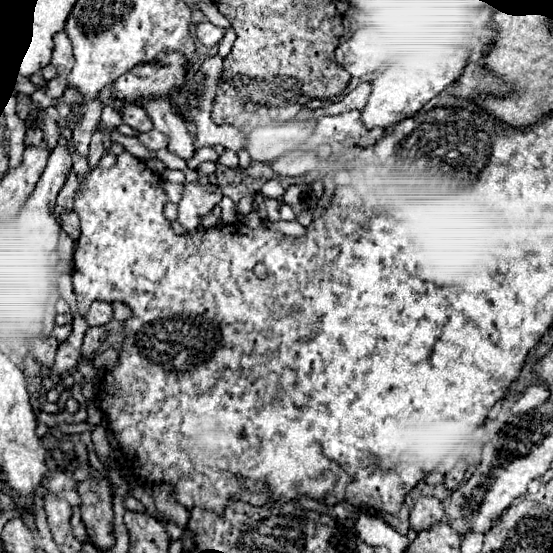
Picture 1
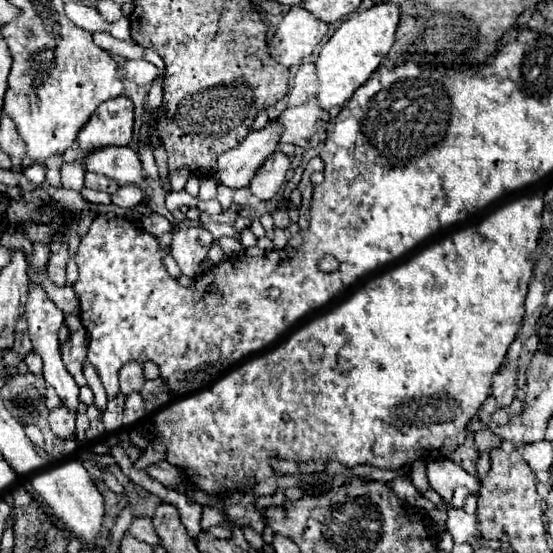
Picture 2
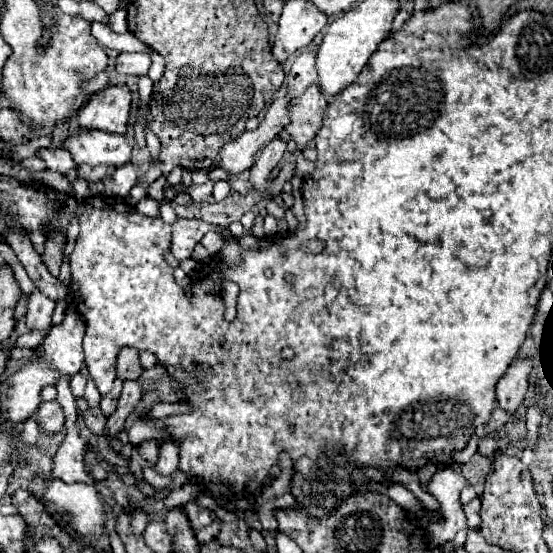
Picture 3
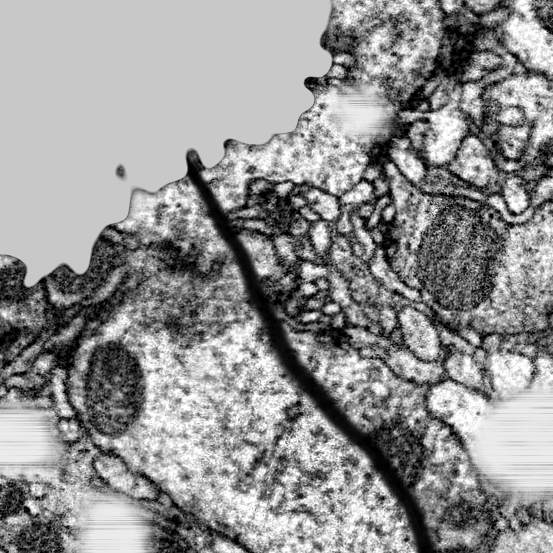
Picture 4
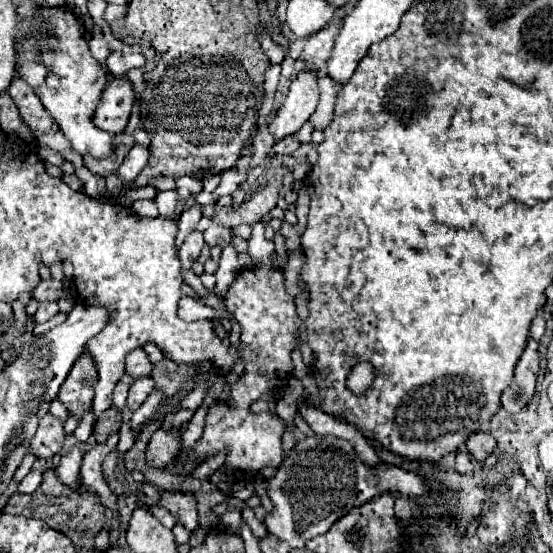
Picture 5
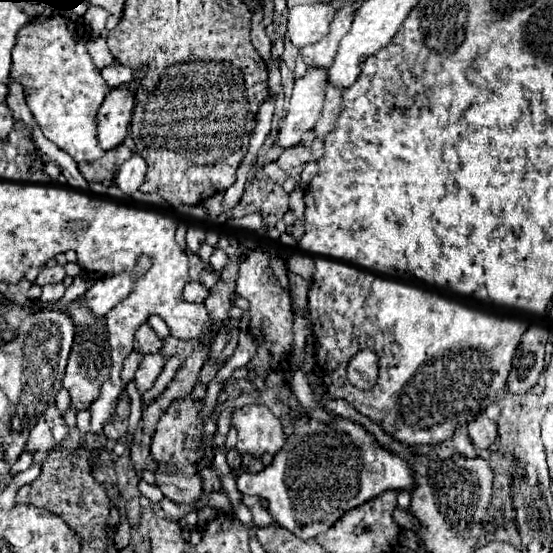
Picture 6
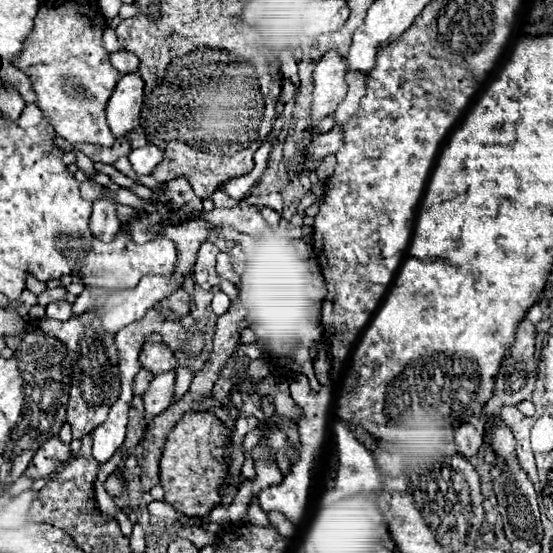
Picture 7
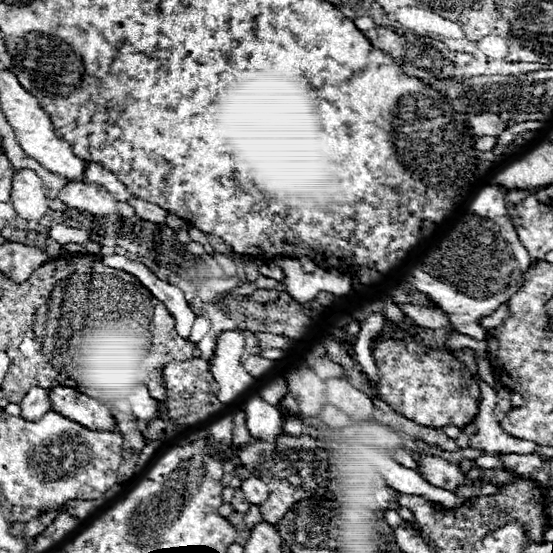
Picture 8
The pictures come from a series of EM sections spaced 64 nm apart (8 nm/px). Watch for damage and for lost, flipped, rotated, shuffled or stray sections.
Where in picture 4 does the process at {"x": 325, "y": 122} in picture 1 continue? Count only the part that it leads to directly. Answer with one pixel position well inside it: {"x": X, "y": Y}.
{"x": 406, "y": 365}

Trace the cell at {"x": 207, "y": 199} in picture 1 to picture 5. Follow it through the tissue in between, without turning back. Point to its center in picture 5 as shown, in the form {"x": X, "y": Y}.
{"x": 189, "y": 252}

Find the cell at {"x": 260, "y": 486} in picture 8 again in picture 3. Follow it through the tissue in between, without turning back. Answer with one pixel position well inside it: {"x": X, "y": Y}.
{"x": 40, "y": 310}

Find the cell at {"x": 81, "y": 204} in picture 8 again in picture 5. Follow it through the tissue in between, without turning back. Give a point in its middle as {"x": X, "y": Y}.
{"x": 295, "y": 110}

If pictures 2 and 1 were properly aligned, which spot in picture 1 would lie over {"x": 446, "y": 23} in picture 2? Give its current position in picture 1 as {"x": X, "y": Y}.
{"x": 515, "y": 77}

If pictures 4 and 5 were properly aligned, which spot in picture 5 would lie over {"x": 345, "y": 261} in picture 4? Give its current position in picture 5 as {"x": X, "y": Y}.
{"x": 236, "y": 206}

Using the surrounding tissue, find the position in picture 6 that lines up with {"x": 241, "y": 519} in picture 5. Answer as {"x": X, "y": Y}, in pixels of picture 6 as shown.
{"x": 242, "y": 512}

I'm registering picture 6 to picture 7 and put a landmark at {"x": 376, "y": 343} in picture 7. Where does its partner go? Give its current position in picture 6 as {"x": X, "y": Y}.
{"x": 393, "y": 336}

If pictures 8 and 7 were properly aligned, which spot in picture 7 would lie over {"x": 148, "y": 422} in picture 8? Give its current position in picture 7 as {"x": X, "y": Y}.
{"x": 129, "y": 166}

